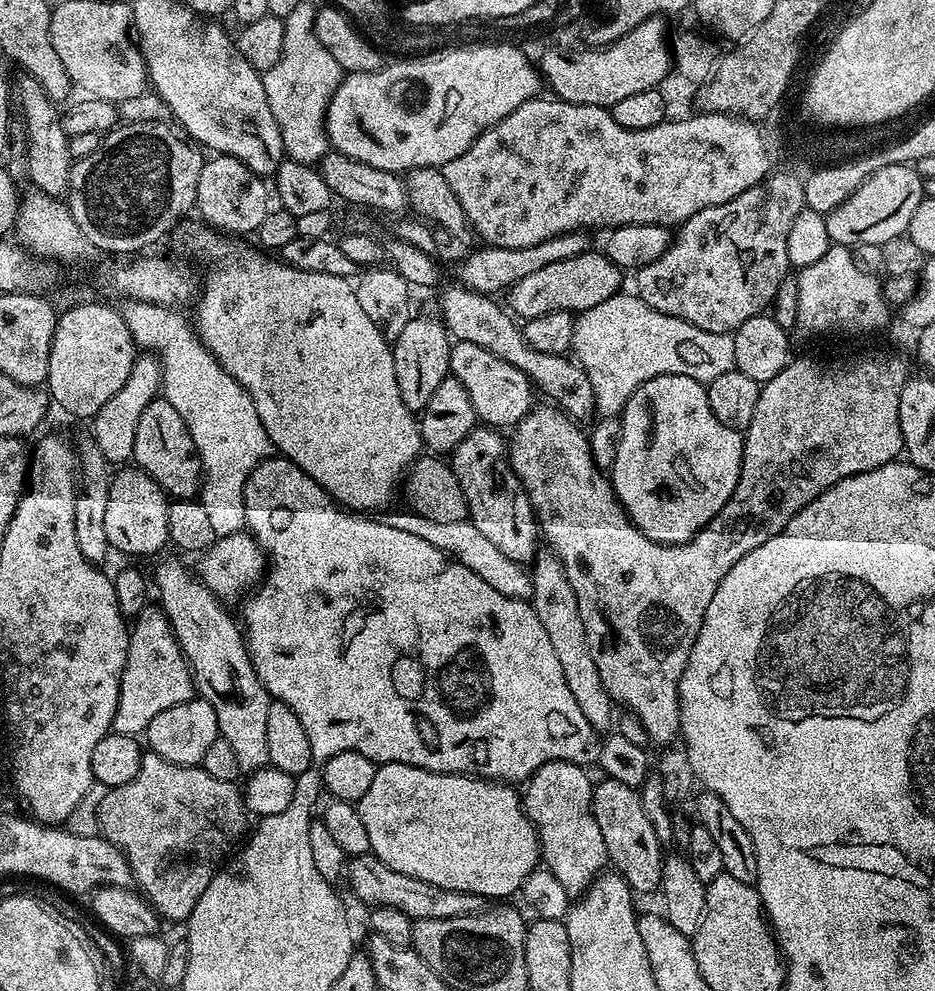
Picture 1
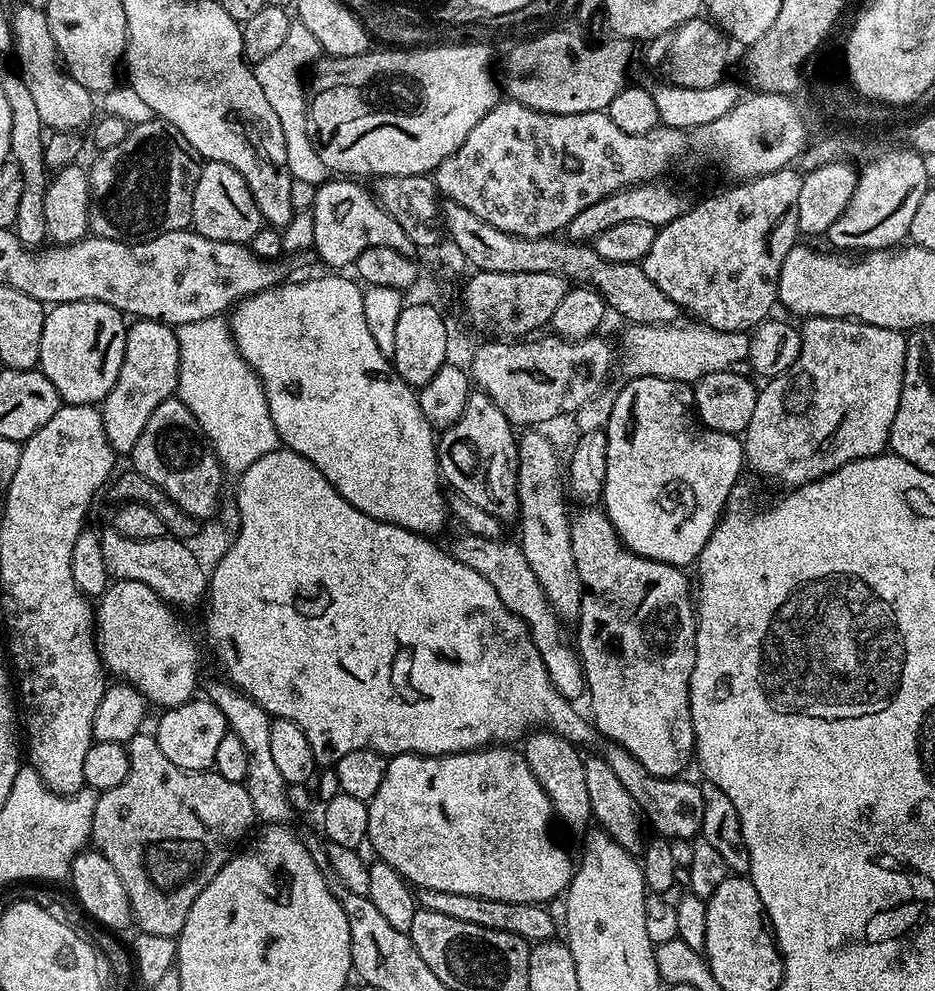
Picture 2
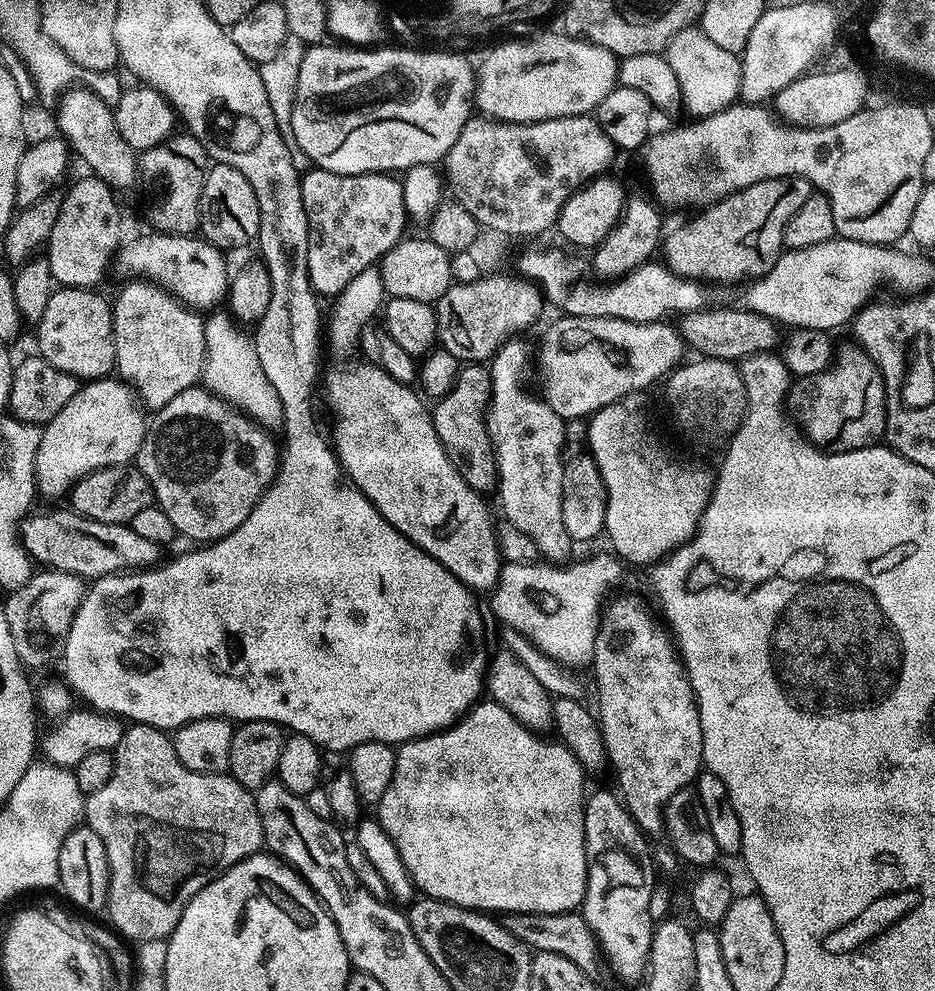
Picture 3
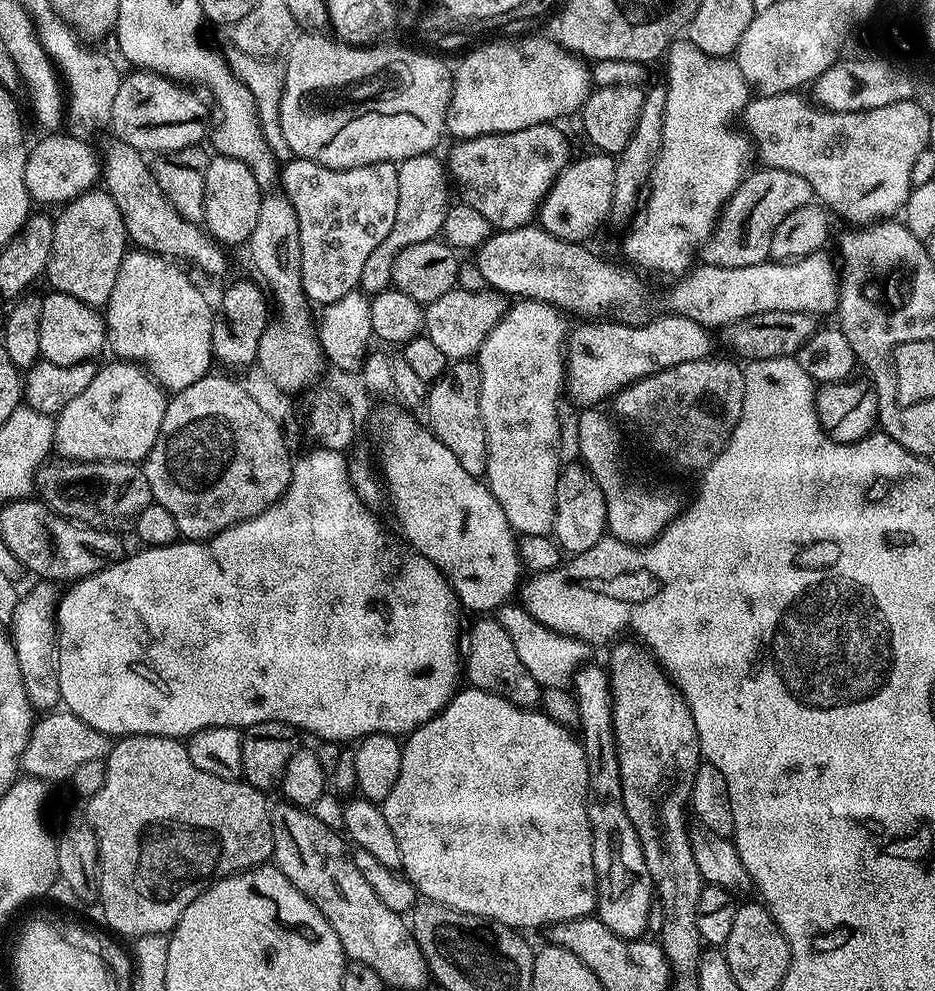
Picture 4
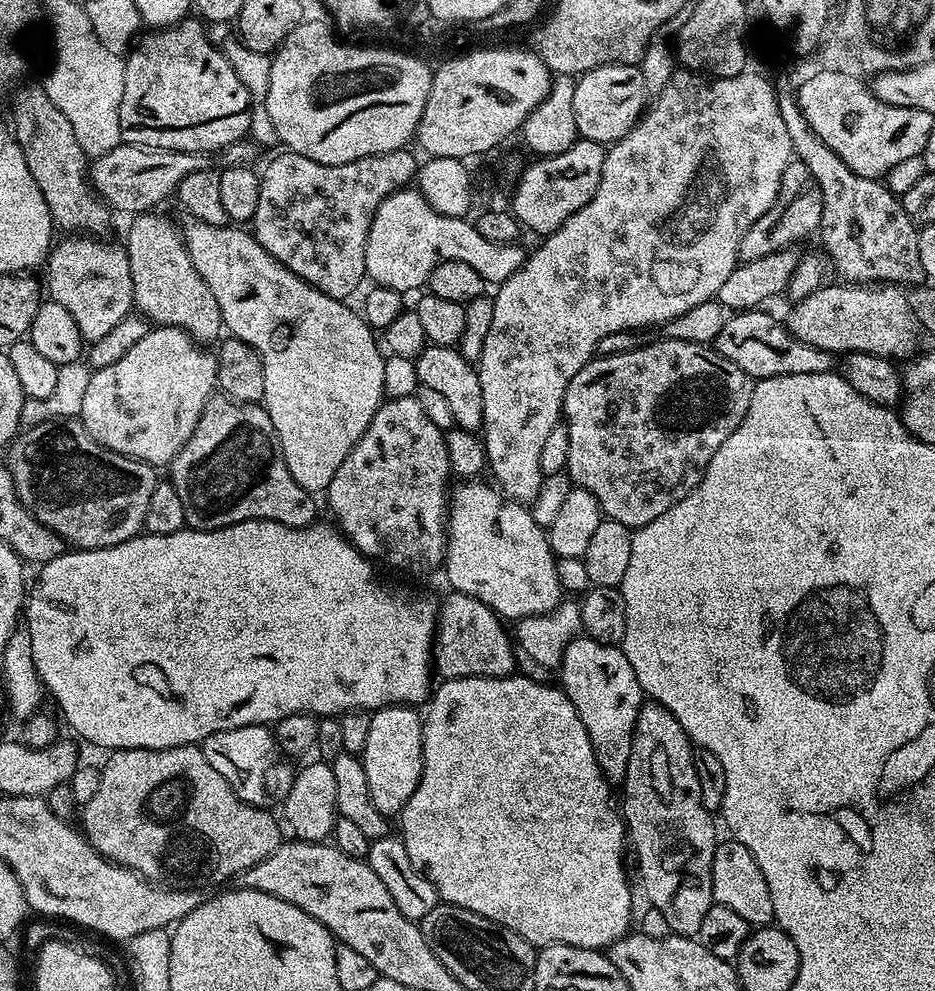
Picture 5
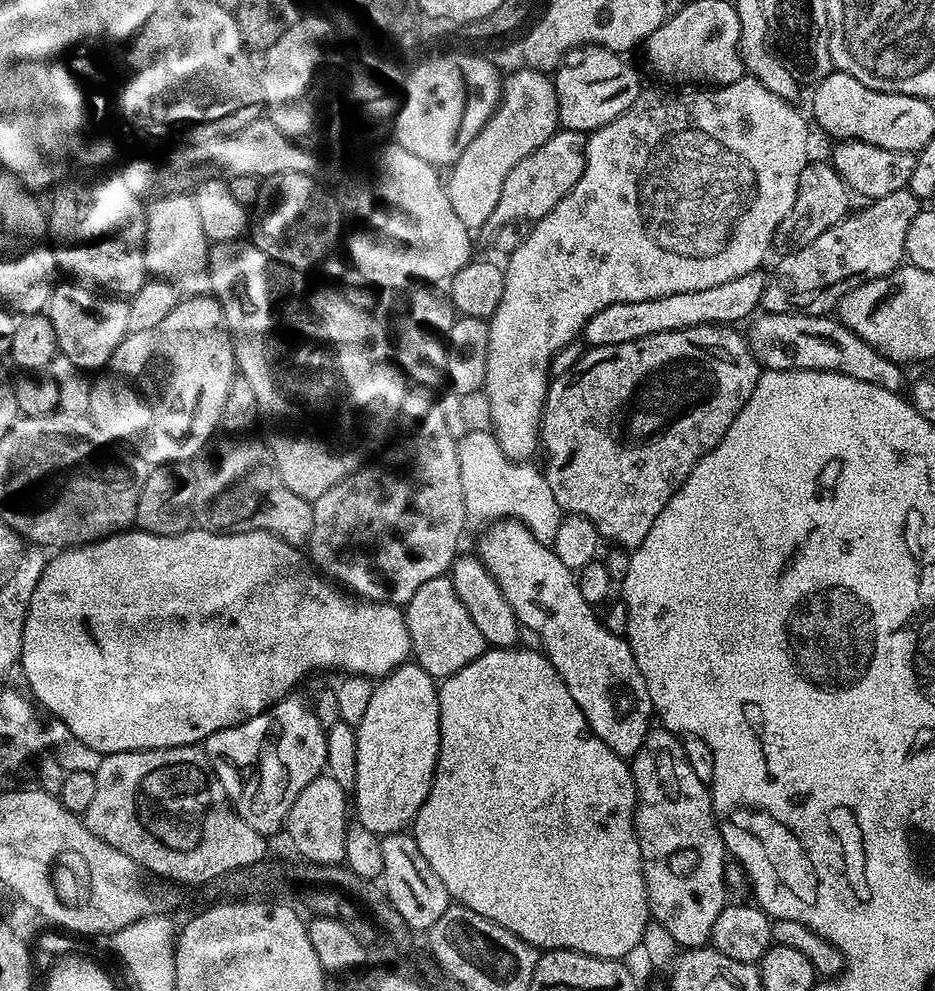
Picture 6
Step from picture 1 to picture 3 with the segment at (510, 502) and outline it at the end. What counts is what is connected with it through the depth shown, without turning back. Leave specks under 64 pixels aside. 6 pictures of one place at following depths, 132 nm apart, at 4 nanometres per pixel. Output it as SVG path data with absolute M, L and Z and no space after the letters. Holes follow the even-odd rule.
M468 362L461 367L460 373L456 375L456 381L452 389L435 401L436 408L431 409L432 425L438 434L438 442L446 450L448 460L462 474L466 486L470 486L475 492L481 494L495 493L498 488L496 478L496 451L492 448L492 439L488 433L488 421L486 409L492 398L492 373L487 367L476 362Z

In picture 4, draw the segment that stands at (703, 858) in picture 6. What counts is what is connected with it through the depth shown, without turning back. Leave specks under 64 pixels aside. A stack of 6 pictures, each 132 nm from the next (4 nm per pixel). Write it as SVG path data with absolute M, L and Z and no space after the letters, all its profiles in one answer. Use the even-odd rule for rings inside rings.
M636 642L620 644L612 652L613 712L615 714L616 745L618 746L618 762L622 770L622 798L626 806L626 814L630 814L630 822L640 839L642 854L646 858L646 870L650 870L650 878L655 899L662 902L666 922L658 933L658 943L668 956L668 961L675 969L695 969L700 963L702 941L698 934L698 894L704 889L704 879L700 877L698 862L694 860L690 821L690 805L694 778L700 769L700 739L694 726L692 711L684 700L683 694L669 680L663 668L655 659Z

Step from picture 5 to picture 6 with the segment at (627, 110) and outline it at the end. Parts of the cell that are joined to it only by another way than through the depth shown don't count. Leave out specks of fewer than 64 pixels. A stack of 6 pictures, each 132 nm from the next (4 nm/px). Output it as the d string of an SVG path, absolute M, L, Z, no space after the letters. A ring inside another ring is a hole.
M585 44L583 48L568 53L566 60L554 73L561 129L569 128L585 134L597 132L599 128L614 122L614 118L630 110L630 106L641 94L640 76L624 61L627 59L621 53L612 52L609 48L599 48L596 44Z

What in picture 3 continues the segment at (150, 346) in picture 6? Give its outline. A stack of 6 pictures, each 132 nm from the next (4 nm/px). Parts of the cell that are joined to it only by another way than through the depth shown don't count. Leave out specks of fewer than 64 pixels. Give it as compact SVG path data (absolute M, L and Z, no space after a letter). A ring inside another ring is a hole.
M101 378L87 381L83 386L77 387L74 398L54 414L48 424L43 425L38 454L36 455L36 491L41 497L64 496L67 497L80 479L97 472L100 468L109 468L115 464L132 464L144 441L146 416L138 405L132 390L127 384L116 378Z

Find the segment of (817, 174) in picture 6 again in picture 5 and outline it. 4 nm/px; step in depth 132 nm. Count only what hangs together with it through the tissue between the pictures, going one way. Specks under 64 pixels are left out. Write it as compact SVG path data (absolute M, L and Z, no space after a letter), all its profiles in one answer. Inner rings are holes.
M789 159L786 170L780 179L780 189L778 198L750 230L740 243L740 260L757 260L766 258L766 254L774 254L783 248L790 248L799 245L799 240L804 240L808 235L815 233L820 227L822 218L822 190L818 182L814 182L814 174L806 170L806 166L801 160Z

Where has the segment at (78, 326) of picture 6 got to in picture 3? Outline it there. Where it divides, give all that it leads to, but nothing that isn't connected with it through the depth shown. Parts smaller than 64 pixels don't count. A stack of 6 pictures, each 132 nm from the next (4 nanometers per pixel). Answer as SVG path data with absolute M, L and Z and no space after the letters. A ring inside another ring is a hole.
M87 179L78 181L72 189L64 192L62 211L58 213L58 222L54 222L54 230L50 230L46 255L52 279L57 285L92 290L110 272L110 265L121 247L122 239L117 193L105 180Z

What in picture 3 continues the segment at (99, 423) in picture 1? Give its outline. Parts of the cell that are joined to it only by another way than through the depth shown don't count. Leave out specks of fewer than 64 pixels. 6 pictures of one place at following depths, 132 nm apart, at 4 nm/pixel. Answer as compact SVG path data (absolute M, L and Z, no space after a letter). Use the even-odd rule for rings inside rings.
M133 281L128 284L112 304L112 325L114 326L114 346L116 347L115 375L127 384L138 397L139 403L145 409L155 410L166 406L170 398L178 398L182 390L197 387L204 374L204 321L205 317L199 311L193 310L187 304L180 303L175 296L169 295L156 284L143 281Z

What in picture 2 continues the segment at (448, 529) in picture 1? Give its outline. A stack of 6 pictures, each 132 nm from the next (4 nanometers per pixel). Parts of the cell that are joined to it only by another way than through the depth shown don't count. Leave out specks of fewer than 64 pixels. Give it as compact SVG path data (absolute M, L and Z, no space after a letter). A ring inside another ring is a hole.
M463 535L450 545L453 558L478 570L478 574L482 574L482 578L486 578L486 582L494 586L498 598L502 598L505 606L527 626L529 636L540 651L540 657L546 666L552 685L566 699L573 702L579 701L579 696L583 697L586 692L584 670L579 655L573 651L570 644L568 649L568 644L560 633L561 621L557 620L556 615L552 613L552 607L544 596L542 586L538 586L538 578L534 578L534 570L530 570L519 543L512 541L511 544L510 541L504 540L505 538L487 540L481 536Z

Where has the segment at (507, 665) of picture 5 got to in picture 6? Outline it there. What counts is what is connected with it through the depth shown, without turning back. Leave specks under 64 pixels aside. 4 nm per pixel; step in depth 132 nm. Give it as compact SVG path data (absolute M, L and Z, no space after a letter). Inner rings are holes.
M448 574L430 578L430 582L418 586L414 598L407 602L406 619L415 663L433 678L453 676L459 668L467 666L469 660L485 651L486 643L455 593Z

